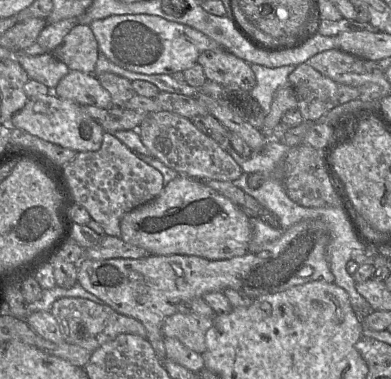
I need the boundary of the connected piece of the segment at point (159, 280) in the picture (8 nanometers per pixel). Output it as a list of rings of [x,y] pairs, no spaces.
[[[306,219],[292,225],[263,249],[230,259],[209,260],[189,255],[106,260],[83,258],[76,264],[78,283],[116,312],[140,321],[146,329],[146,339],[163,363],[167,355],[162,324],[166,317],[177,312],[179,302],[202,298],[209,292],[223,292],[227,288],[254,299],[311,281],[335,283],[326,254],[329,240],[329,230],[322,220]]]

